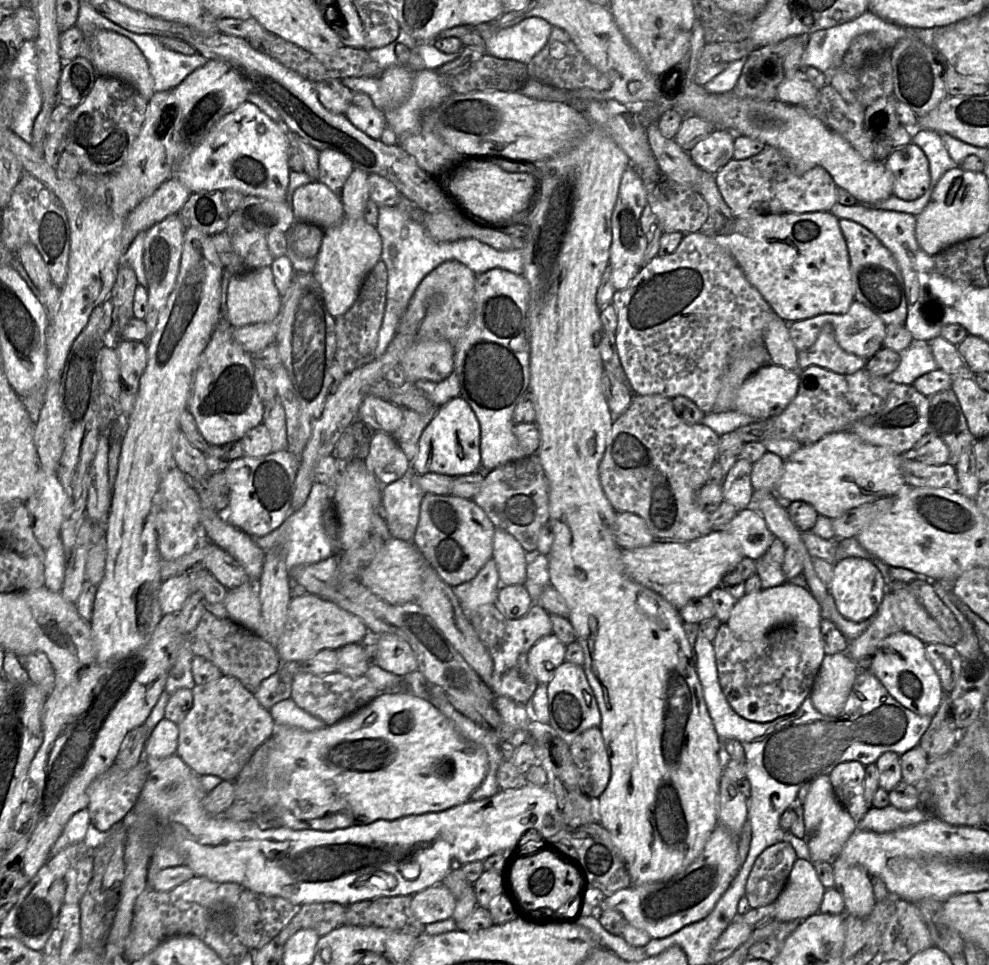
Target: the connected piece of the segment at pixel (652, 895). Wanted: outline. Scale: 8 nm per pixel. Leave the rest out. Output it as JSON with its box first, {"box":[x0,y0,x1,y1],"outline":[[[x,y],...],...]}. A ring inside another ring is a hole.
{"box":[598,824,741,939],"outline":[[[718,824],[701,854],[686,869],[669,879],[630,885],[605,896],[598,911],[617,910],[629,924],[644,930],[651,939],[663,938],[707,916],[730,887],[741,866],[738,837],[725,826]]]}

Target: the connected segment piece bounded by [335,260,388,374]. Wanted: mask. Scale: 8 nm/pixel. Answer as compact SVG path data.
M380 260L365 278L350 309L344 314L335 317L336 360L347 374L376 359L375 350L385 313L387 285L387 267Z

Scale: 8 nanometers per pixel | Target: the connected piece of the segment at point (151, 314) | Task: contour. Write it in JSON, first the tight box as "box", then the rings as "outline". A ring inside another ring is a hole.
{"box":[143,214,187,336],"outline":[[[172,214],[146,231],[143,253],[143,266],[147,279],[148,311],[145,317],[149,336],[155,330],[159,315],[173,291],[180,269],[184,234],[187,228],[179,214]]]}

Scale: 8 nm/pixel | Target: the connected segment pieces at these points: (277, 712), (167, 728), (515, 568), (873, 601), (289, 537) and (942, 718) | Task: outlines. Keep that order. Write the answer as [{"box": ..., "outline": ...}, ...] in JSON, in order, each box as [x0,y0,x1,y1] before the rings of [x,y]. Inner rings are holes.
[{"box":[269,699,326,731],"outline":[[[292,699],[274,704],[269,710],[275,724],[287,725],[306,731],[322,729],[326,723],[301,709]]]},{"box":[144,719,179,768],"outline":[[[162,719],[150,733],[144,746],[144,759],[152,768],[155,762],[176,753],[179,727],[176,723]]]},{"box":[493,529,530,585],"outline":[[[495,529],[493,559],[502,585],[525,584],[530,555],[511,534]]]},{"box":[829,557,886,622],"outline":[[[847,557],[834,563],[829,592],[841,615],[851,621],[861,622],[876,613],[886,594],[885,581],[877,566],[871,561],[865,558]]]},{"box":[253,481,335,568],"outline":[[[315,481],[302,508],[291,512],[285,521],[271,533],[253,537],[255,543],[265,552],[276,546],[284,545],[287,549],[289,568],[321,562],[335,556],[335,545],[326,534],[323,526],[324,509],[332,500],[332,496],[333,490],[328,485]]]},{"box":[918,692,963,763],"outline":[[[951,692],[943,695],[937,713],[918,744],[927,753],[928,763],[930,759],[947,753],[957,740],[960,731],[963,731],[958,729],[954,722],[950,707]]]}]

